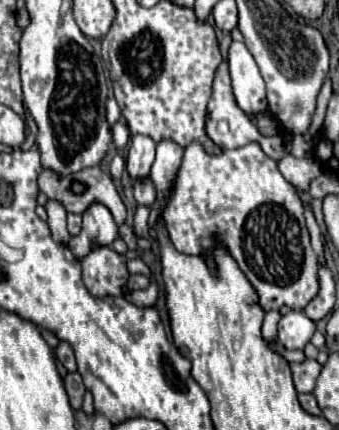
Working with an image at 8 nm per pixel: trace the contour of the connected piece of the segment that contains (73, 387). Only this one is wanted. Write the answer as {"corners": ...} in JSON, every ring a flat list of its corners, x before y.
{"corners":[[66,373,66,377,64,377,64,387,66,387,68,399,70,399,70,407,78,411,78,409,82,407,82,397,84,397,84,393,86,393,86,387,84,387,84,383,82,383,80,373]]}

